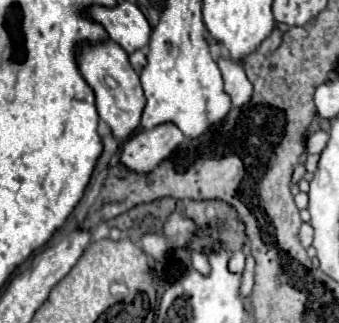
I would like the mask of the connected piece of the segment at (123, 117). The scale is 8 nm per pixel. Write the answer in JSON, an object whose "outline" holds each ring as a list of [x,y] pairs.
{"outline":[[[102,40],[96,44],[80,44],[78,48],[78,68],[84,80],[96,94],[96,106],[100,118],[112,128],[116,140],[124,142],[134,134],[140,126],[140,116],[146,106],[146,98],[140,86],[140,76],[134,72],[129,61],[129,55],[112,40]]]}

